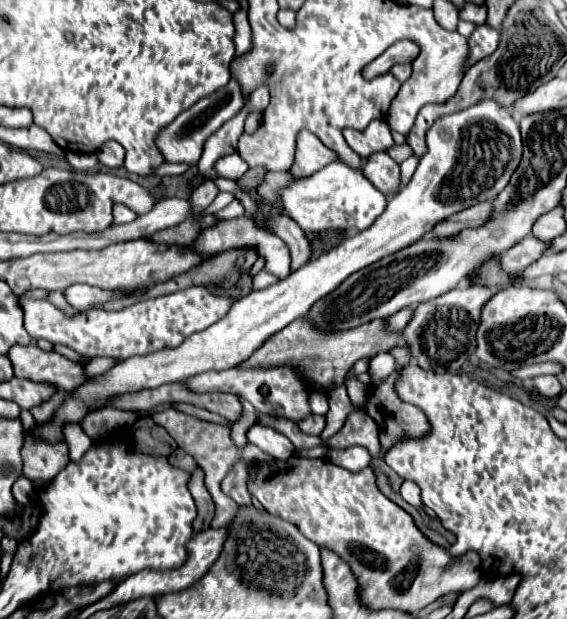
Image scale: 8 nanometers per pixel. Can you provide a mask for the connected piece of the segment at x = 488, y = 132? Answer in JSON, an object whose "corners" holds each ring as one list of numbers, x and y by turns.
{"corners":[[485,99,483,103,477,103,461,113,437,119,437,123,433,123,433,127,427,131,427,147,429,149,421,157,411,181,399,191,399,195,395,195,387,203,387,211,379,215,371,227,359,231,353,237,347,237,341,247,333,247,333,251,311,259,307,265,277,281,275,285,241,297,233,305,233,311,225,315,225,319,219,319,205,331,193,333,179,347,143,357,137,355,129,361,119,361,119,365,115,365,111,371,97,375,89,383,73,391,57,411,55,421,39,425,33,433,45,439,63,439,61,425,65,421,81,423,81,419,91,409,105,405,113,395,185,381,205,371,225,371,231,367,239,367,265,343,265,339,285,329,291,321,307,315,313,303,335,291,351,273,369,263,375,263,377,259,383,259,385,255,391,255,393,251,401,251,413,245,417,239,429,237,433,223,445,219,445,215,463,211,473,203,493,201,509,183,523,151,517,121,505,107,497,105,491,99]]}

